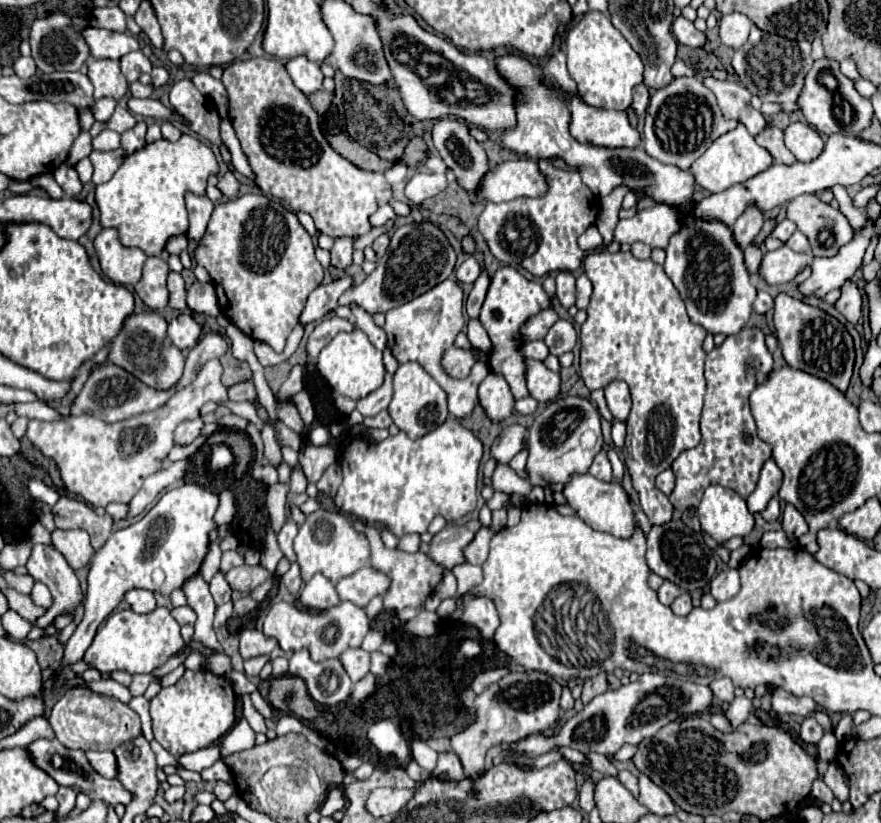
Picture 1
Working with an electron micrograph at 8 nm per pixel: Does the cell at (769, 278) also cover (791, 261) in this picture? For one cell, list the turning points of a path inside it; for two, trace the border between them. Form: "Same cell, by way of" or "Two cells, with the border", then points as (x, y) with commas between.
Same cell, by way of (779, 266)

